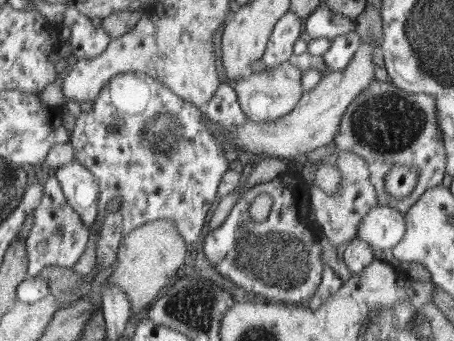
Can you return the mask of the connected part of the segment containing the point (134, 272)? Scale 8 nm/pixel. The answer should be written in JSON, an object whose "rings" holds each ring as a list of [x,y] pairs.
{"rings":[[[161,218],[148,222],[132,232],[120,242],[117,268],[108,277],[109,284],[121,288],[131,302],[132,314],[135,315],[154,304],[157,292],[167,284],[167,280],[181,268],[185,260],[185,240],[177,224]]]}

